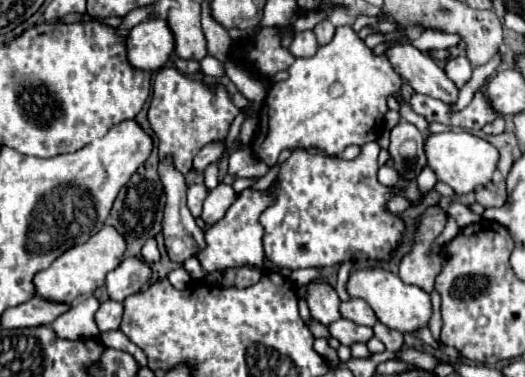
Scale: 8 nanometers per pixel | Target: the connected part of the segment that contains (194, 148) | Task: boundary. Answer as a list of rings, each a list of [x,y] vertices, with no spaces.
[[[163,67],[155,75],[153,97],[147,115],[153,131],[159,137],[159,159],[169,157],[175,169],[187,175],[193,155],[197,155],[197,151],[209,143],[223,141],[231,121],[239,115],[239,109],[231,103],[225,87],[215,87],[215,91],[211,91],[211,87],[185,77],[177,69]]]

